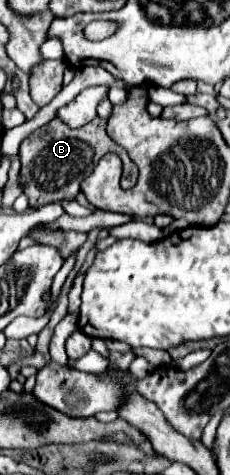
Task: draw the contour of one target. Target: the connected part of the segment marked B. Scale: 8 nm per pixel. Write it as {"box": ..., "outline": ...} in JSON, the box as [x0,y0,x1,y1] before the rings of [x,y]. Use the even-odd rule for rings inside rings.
{"box":[21,116,139,208],"outline":[[[99,116],[77,130],[69,128],[59,118],[53,118],[49,124],[37,128],[21,142],[21,170],[27,170],[25,194],[29,196],[29,202],[33,208],[39,208],[43,204],[57,202],[57,200],[73,200],[79,192],[79,184],[87,176],[87,164],[91,172],[93,166],[99,162],[99,158],[107,152],[115,152],[121,156],[124,168],[120,180],[121,188],[129,190],[135,186],[139,170],[127,156],[127,152],[107,136],[105,126],[107,122]]]}

